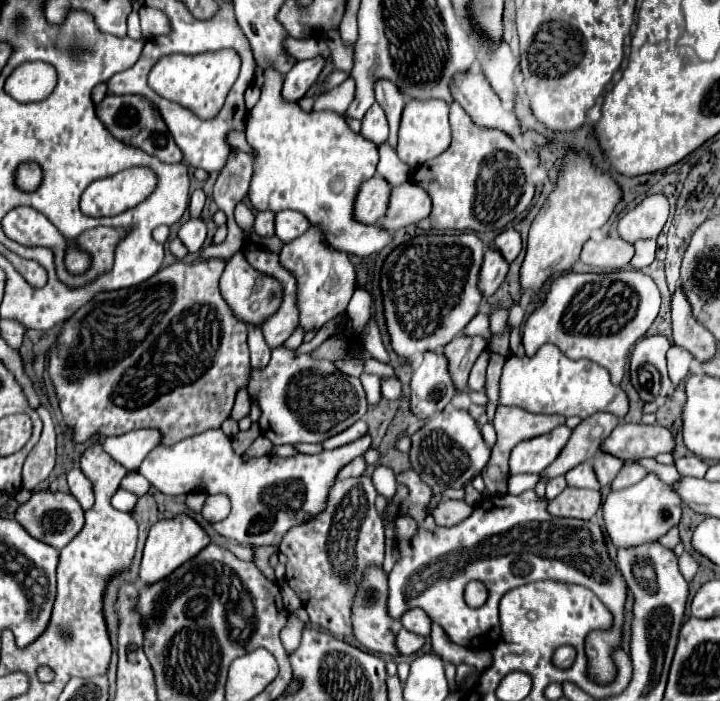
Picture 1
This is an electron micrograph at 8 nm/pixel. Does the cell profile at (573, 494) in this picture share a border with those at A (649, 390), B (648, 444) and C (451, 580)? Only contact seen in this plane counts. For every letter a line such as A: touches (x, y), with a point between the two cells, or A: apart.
A: apart
B: apart
C: touches (564, 517)

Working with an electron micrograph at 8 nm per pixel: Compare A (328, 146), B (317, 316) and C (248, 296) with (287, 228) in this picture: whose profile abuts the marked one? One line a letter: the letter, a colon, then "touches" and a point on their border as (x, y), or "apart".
A: touches (297, 212)
B: touches (298, 236)
C: apart

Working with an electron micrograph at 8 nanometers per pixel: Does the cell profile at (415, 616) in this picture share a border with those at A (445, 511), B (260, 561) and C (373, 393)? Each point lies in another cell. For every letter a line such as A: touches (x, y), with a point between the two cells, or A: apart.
A: apart
B: apart
C: apart

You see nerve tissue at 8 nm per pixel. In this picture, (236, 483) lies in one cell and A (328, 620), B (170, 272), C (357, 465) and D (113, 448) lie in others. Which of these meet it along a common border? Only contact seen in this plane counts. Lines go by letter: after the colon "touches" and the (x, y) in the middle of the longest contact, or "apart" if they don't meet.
A: touches (310, 516)
B: touches (189, 436)
C: touches (346, 464)
D: touches (146, 456)

